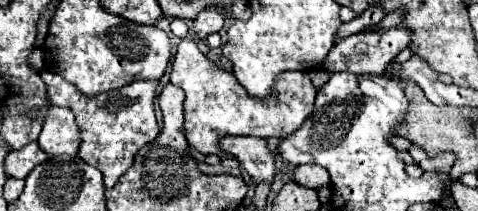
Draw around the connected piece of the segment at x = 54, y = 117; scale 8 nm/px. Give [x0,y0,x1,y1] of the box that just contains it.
[38,107,80,157]

